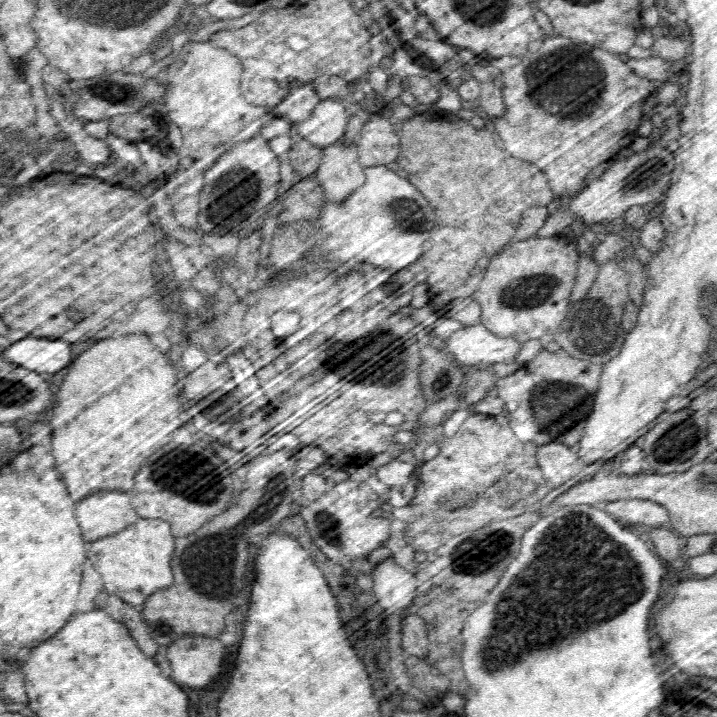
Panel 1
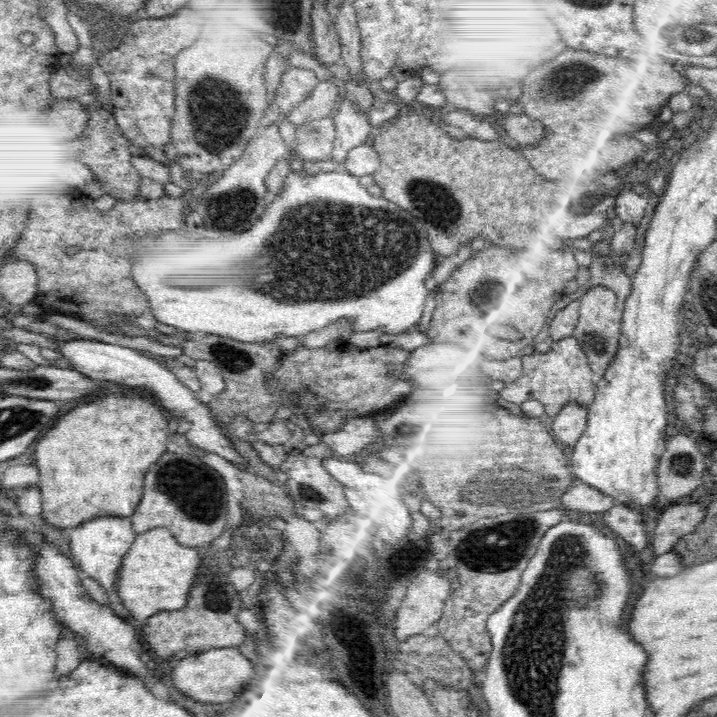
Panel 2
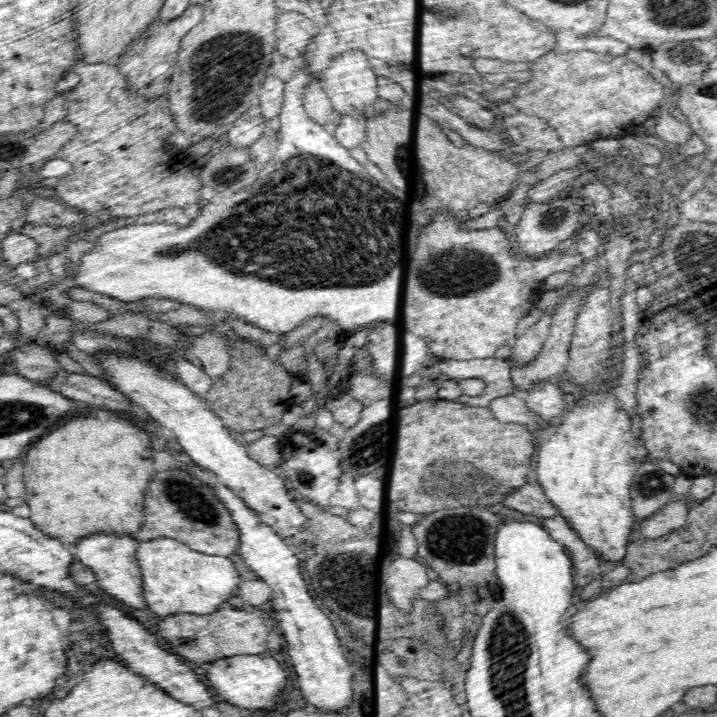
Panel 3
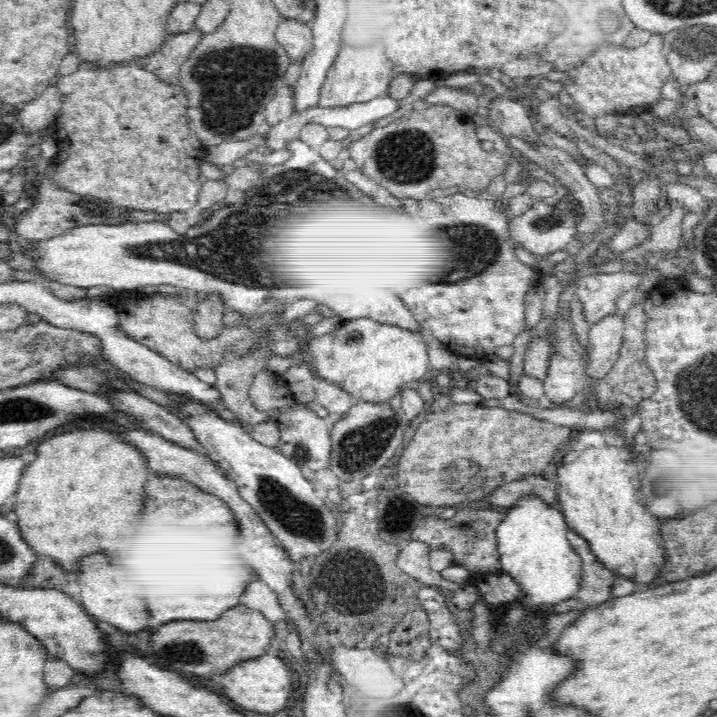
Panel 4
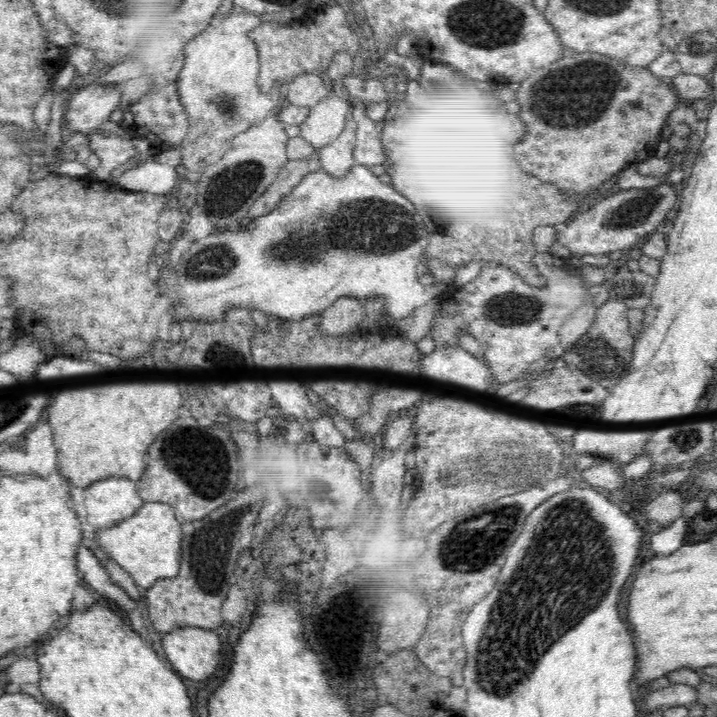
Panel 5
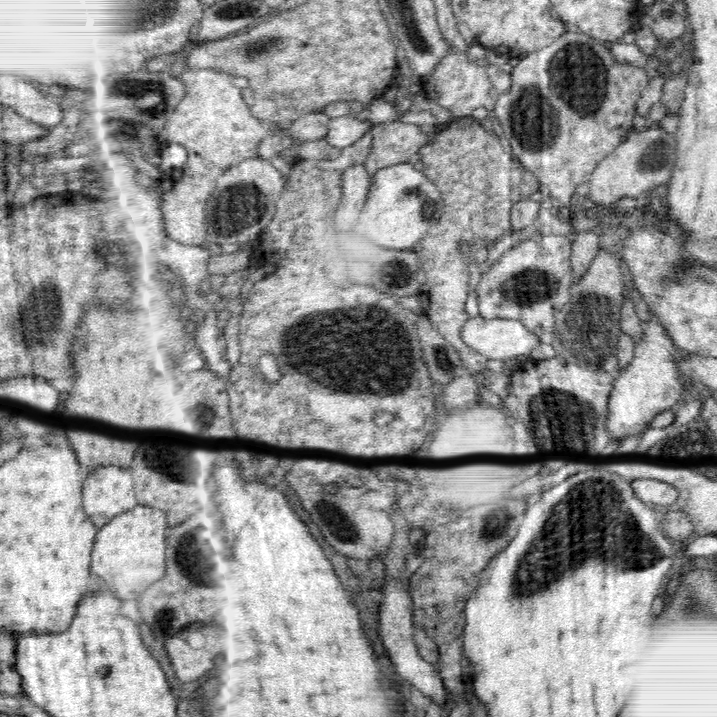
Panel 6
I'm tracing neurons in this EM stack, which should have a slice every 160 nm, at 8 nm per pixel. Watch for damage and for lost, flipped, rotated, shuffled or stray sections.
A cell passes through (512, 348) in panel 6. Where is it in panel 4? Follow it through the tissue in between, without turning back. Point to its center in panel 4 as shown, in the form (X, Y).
(370, 360)

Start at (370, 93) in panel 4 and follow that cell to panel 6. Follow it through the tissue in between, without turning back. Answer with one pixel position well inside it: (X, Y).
(357, 182)

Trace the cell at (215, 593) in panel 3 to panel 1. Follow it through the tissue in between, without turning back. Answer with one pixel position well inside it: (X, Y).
(133, 564)

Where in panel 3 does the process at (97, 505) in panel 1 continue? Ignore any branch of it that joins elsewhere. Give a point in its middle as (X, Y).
(110, 556)

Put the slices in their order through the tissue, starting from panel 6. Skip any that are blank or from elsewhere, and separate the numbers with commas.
6, 1, 5, 2, 3, 4

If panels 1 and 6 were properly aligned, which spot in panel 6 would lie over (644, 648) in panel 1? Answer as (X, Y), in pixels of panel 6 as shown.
(639, 616)

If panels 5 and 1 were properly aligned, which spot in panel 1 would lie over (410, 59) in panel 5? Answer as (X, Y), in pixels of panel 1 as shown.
(407, 45)

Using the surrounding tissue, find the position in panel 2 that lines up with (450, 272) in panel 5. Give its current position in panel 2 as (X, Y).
(456, 275)

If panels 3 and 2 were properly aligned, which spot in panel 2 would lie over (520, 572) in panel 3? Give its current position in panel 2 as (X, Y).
(550, 571)

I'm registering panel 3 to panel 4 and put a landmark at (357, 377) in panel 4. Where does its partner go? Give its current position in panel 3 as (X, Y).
(366, 380)

